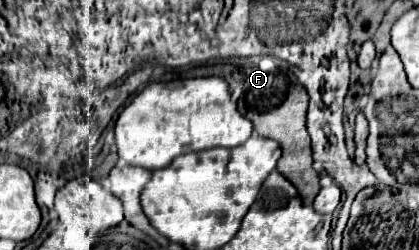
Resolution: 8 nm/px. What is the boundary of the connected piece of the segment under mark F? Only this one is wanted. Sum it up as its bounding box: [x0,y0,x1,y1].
[203,54,319,206]

